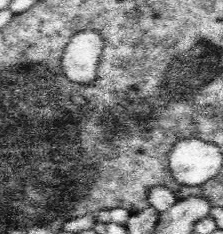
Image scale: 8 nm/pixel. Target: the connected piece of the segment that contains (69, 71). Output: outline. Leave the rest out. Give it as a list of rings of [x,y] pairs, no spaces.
[[[86,30],[73,35],[62,58],[63,74],[73,83],[94,83],[103,47],[103,38],[97,32]]]

